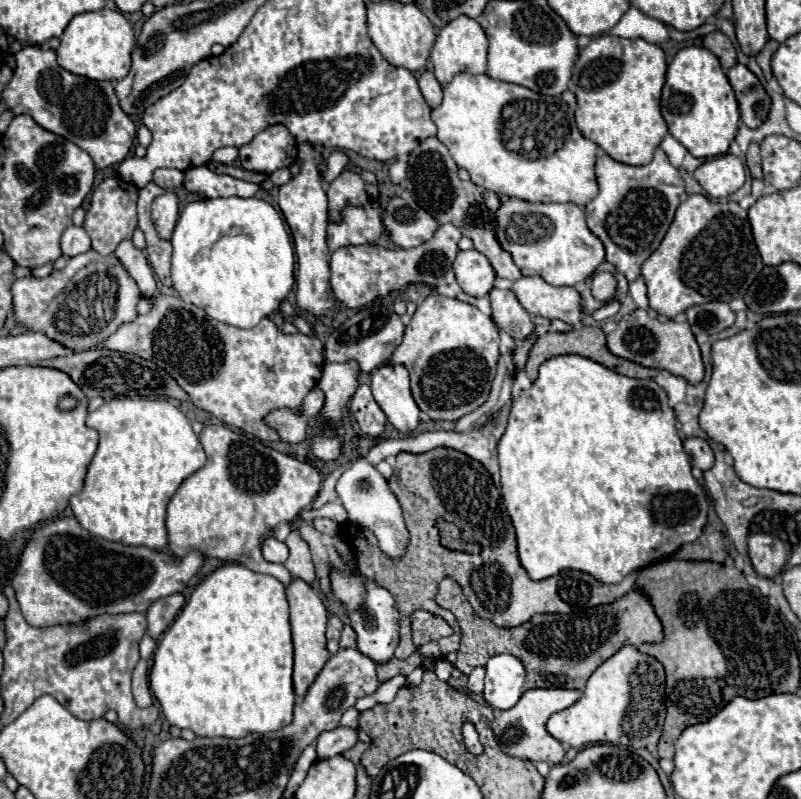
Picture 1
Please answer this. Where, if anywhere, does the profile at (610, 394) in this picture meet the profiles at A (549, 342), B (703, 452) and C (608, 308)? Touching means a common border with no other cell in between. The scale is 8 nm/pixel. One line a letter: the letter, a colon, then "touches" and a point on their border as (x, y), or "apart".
A: touches (591, 360)
B: touches (686, 452)
C: apart

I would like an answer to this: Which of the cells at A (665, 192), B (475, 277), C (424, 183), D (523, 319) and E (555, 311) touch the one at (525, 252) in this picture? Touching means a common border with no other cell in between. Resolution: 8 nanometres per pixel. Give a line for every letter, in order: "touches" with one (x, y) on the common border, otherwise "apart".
A: touches (594, 234)
B: apart
C: touches (501, 243)
D: apart
E: touches (548, 282)

